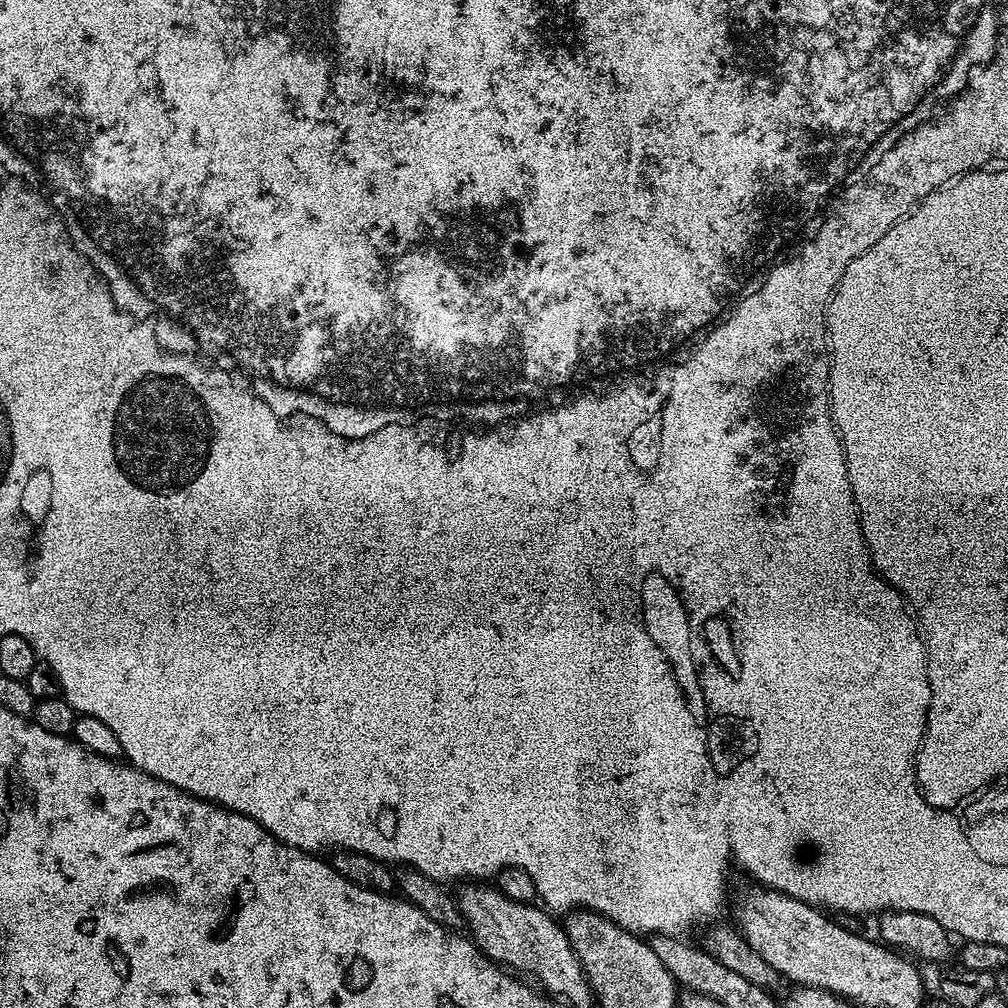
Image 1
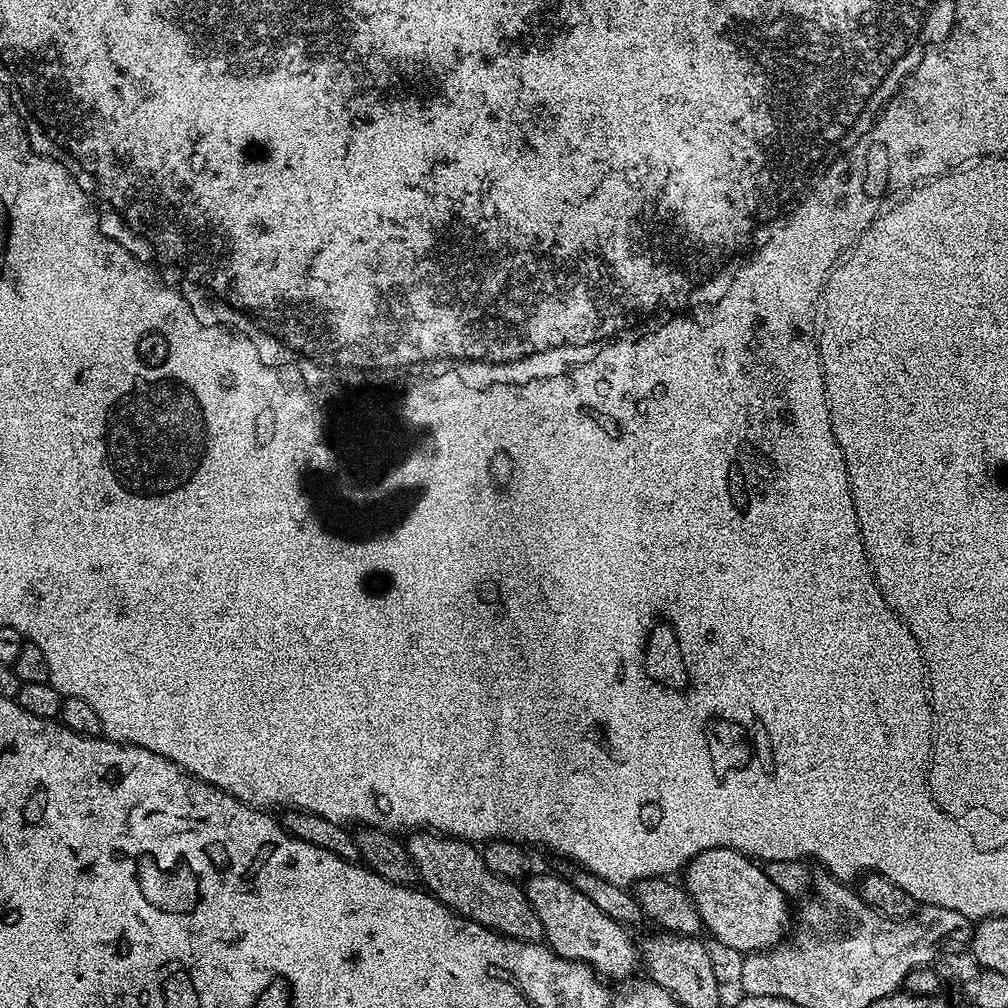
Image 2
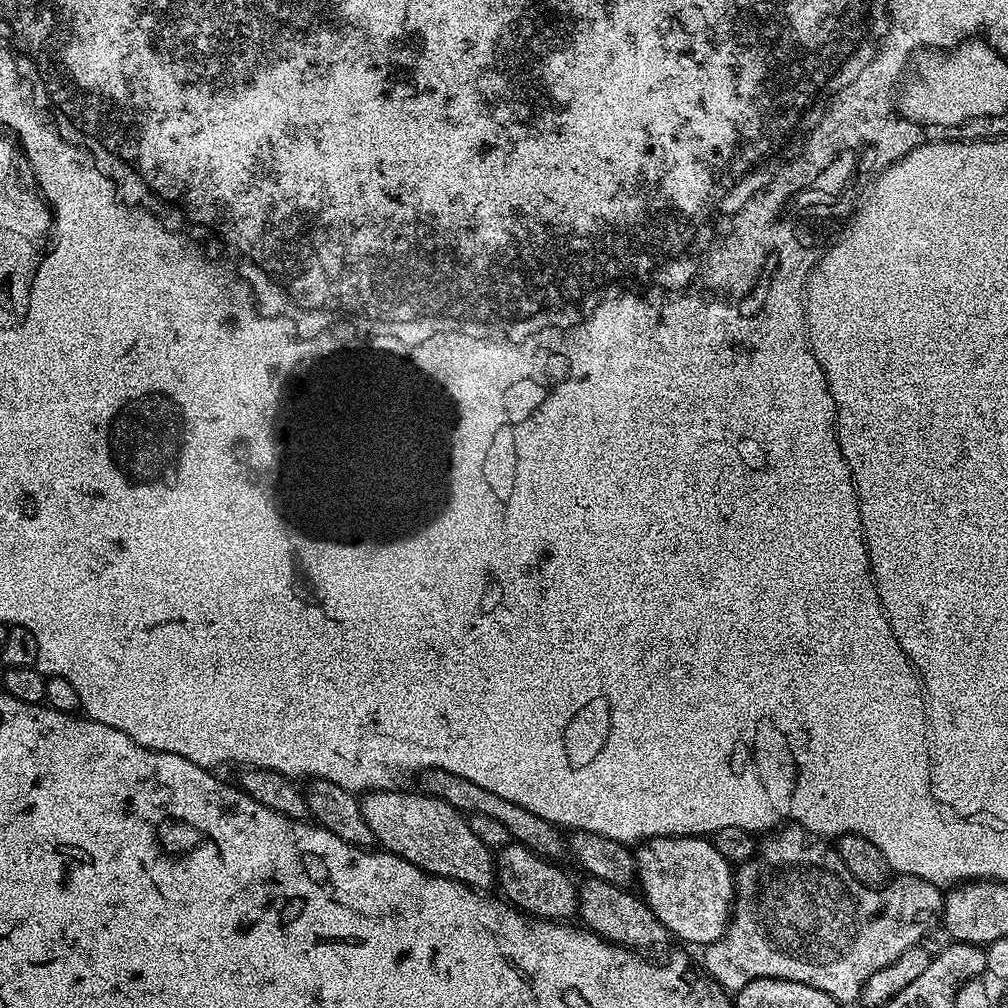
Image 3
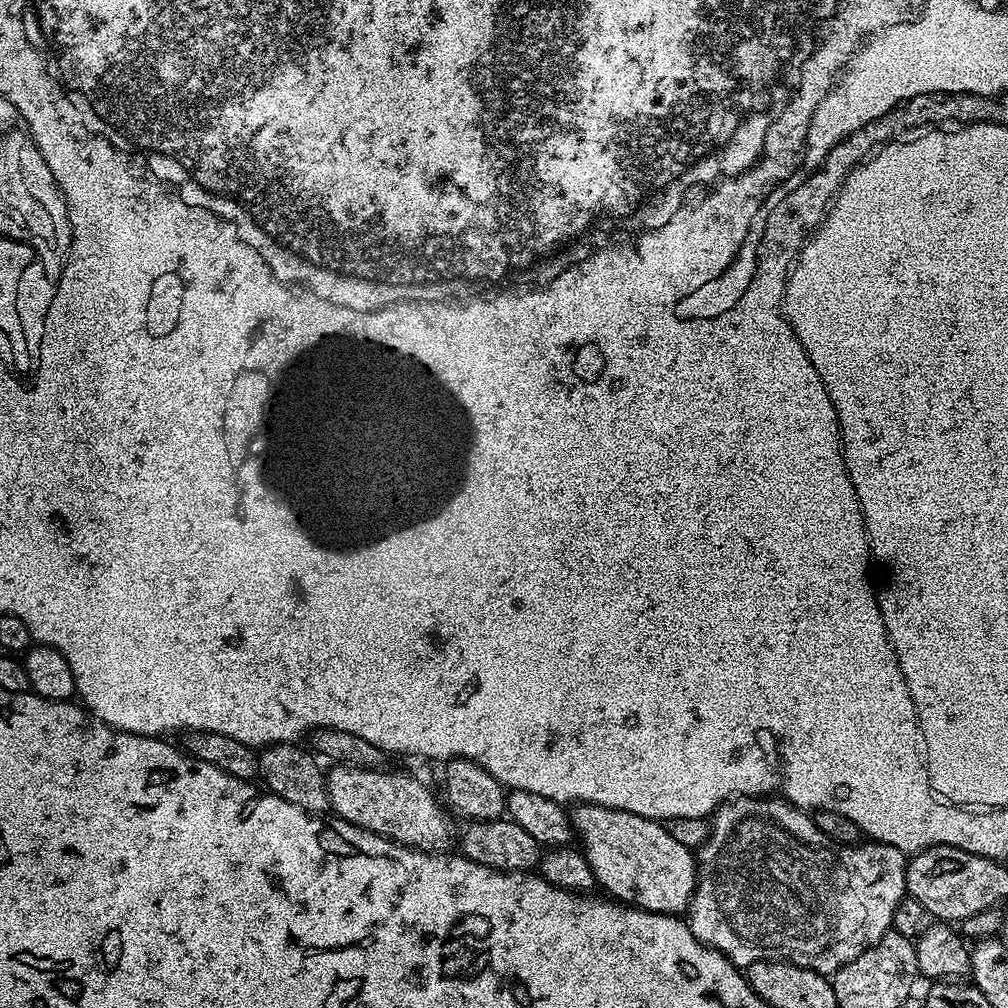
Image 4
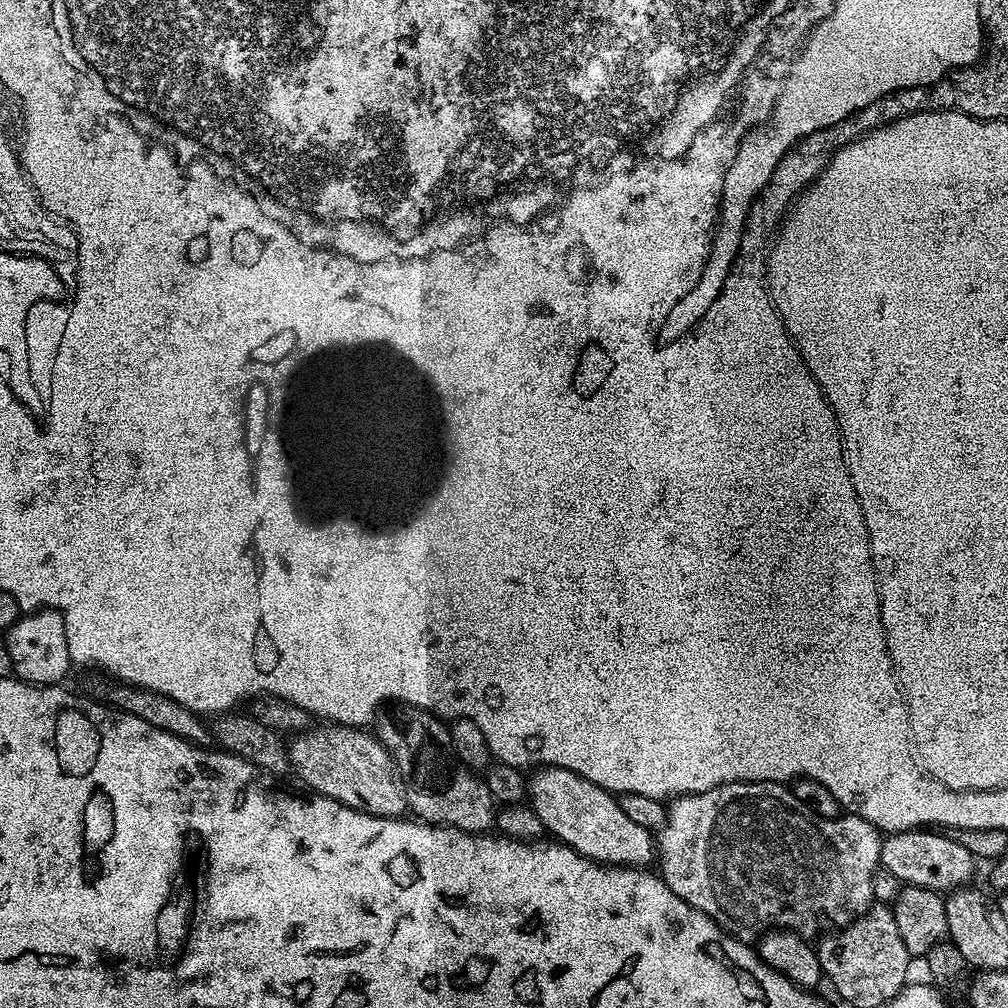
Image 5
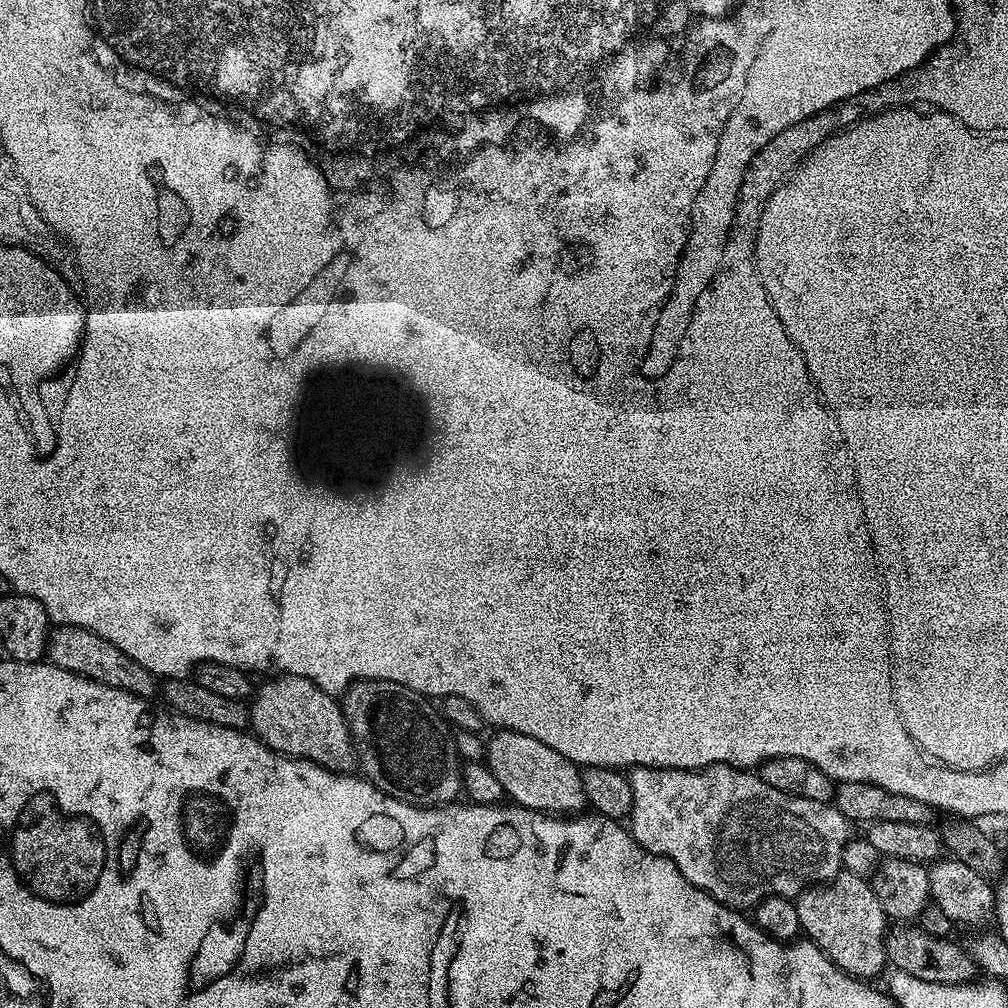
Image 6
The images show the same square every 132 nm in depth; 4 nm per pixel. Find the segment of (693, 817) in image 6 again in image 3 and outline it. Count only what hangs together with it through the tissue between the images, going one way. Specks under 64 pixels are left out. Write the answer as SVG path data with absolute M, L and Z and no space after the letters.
M789 823L787 826L781 827L775 834L764 839L759 841L755 857L735 869L734 911L731 920L728 921L728 928L722 934L722 938L718 938L713 944L707 945L703 949L705 968L703 971L729 994L740 992L742 986L746 986L746 982L754 982L754 978L782 978L790 982L802 982L806 986L814 986L814 990L826 990L826 994L830 994L830 998L834 998L842 1006L857 1003L860 1000L860 992L866 986L870 974L882 970L882 966L890 966L890 962L894 962L894 958L898 958L898 954L917 947L923 941L920 939L929 931L928 936L941 923L944 914L945 893L937 885L926 882L917 876L900 874L889 879L883 886L868 887L846 868L846 864L839 856L837 849L831 843L828 845L824 841L827 839L808 832L798 824Z

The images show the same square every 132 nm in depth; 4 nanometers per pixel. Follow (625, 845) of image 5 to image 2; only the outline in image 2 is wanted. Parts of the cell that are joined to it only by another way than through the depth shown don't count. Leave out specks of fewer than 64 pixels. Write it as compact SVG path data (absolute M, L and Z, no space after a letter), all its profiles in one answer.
M711 848L695 856L688 867L683 869L683 876L683 887L687 888L688 897L698 910L703 931L709 932L722 947L740 952L739 954L751 954L774 948L785 939L790 928L789 897L784 896L778 886L774 886L772 879L755 859L736 852L733 848Z

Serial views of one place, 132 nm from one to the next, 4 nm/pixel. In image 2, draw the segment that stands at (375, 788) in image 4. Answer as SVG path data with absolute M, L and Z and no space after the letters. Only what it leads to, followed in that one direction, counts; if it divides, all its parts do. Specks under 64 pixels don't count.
M420 830L409 836L412 837L406 840L408 853L416 863L419 883L446 907L511 940L536 942L543 937L544 927L538 922L538 914L534 914L523 887L515 879L492 873L469 841L431 830Z

